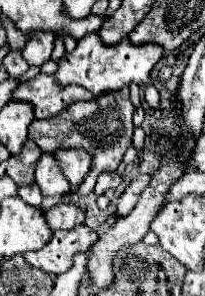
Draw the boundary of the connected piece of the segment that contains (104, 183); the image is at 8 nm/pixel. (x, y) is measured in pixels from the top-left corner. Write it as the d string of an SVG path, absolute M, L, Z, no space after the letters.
M118 172L100 174L100 176L98 176L98 182L96 182L96 188L94 188L94 194L96 194L96 196L102 196L108 188L118 188L120 182L122 182L122 178L120 178Z

